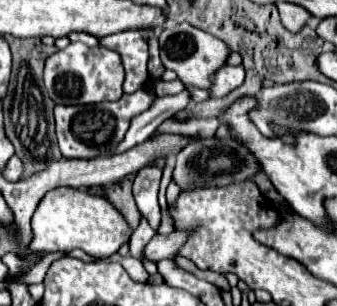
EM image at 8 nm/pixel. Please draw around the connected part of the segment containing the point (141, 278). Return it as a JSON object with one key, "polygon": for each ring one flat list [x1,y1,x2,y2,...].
{"polygon":[[119,253,113,254,113,256,97,260,98,263,100,262,119,262,129,274,129,276,137,282,147,282,149,279,149,274,145,270,142,262,135,257,122,257]]}

